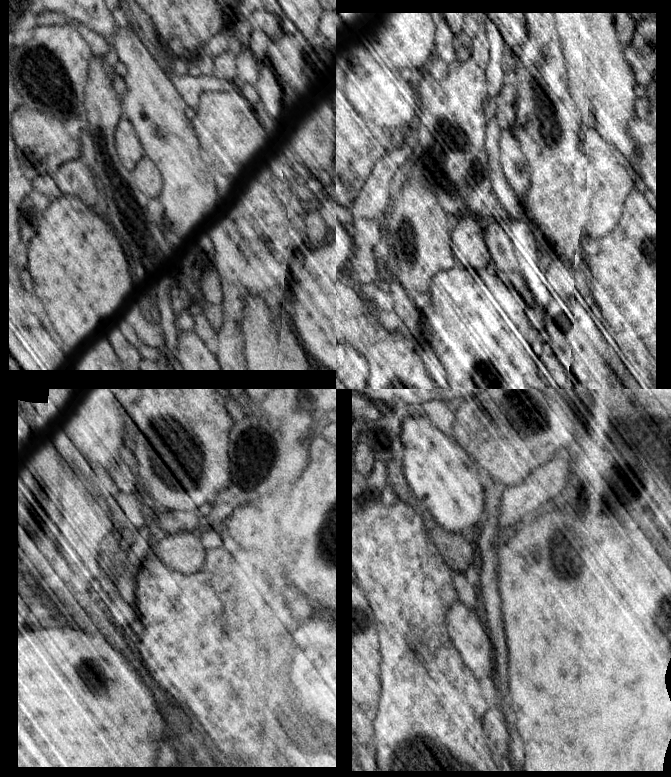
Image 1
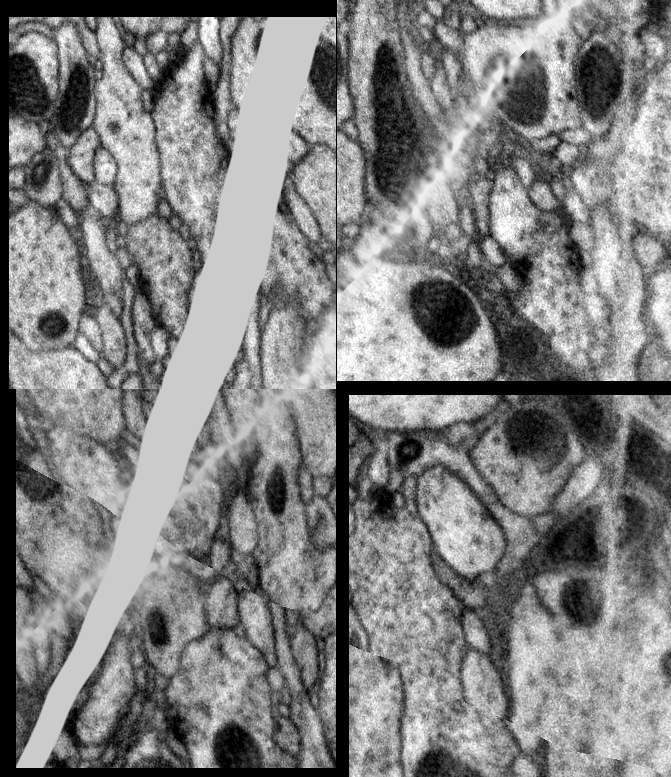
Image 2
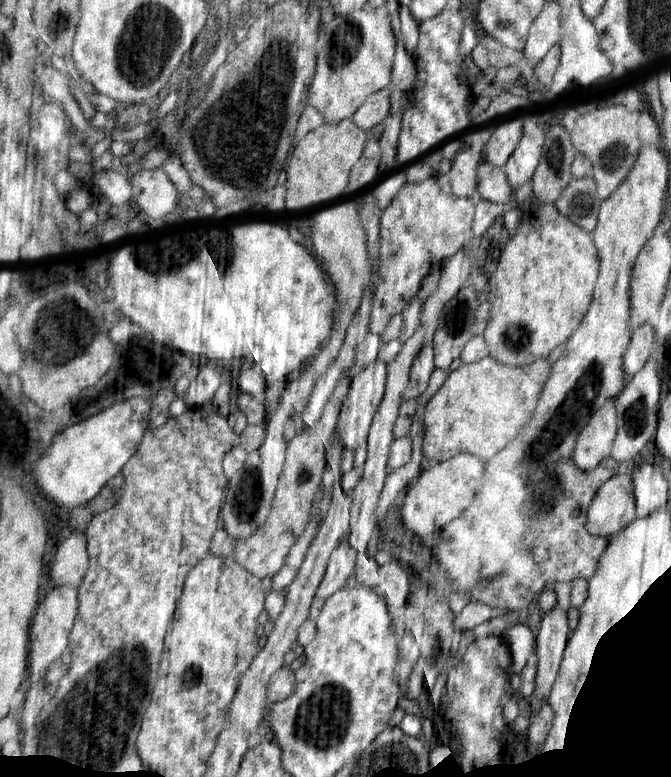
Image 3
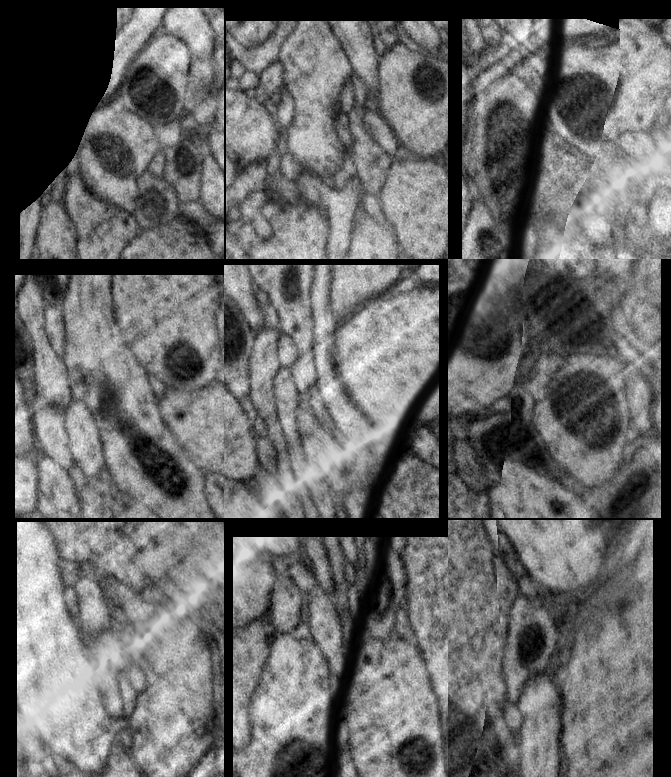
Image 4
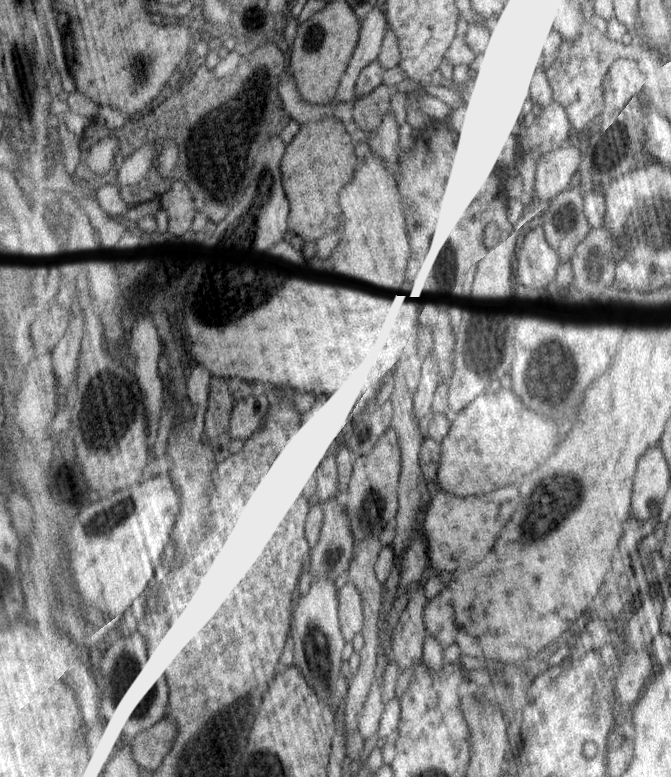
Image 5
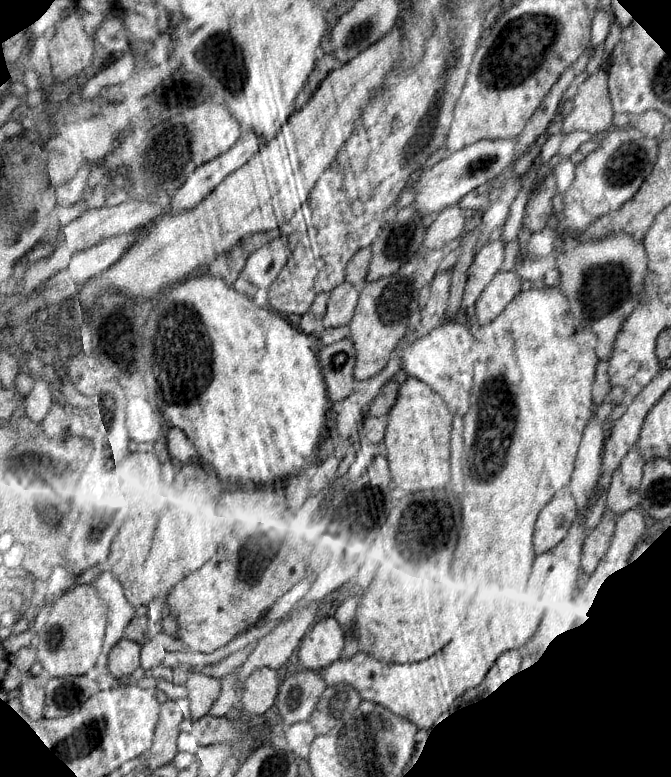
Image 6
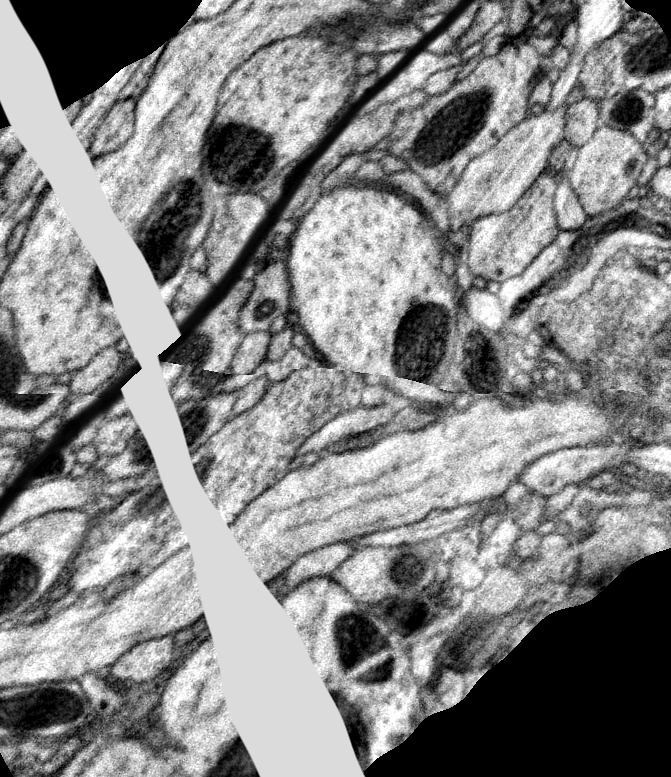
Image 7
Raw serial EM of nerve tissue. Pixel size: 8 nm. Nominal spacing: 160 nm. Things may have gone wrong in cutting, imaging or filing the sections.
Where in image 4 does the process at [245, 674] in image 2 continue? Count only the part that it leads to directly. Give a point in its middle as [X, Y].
[296, 763]

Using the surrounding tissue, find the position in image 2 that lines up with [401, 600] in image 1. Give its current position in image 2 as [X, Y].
[403, 624]

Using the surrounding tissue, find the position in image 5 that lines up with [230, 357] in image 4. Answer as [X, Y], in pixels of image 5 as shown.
[476, 361]

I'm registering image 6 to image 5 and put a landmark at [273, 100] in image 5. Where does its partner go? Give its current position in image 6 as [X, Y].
[73, 560]

